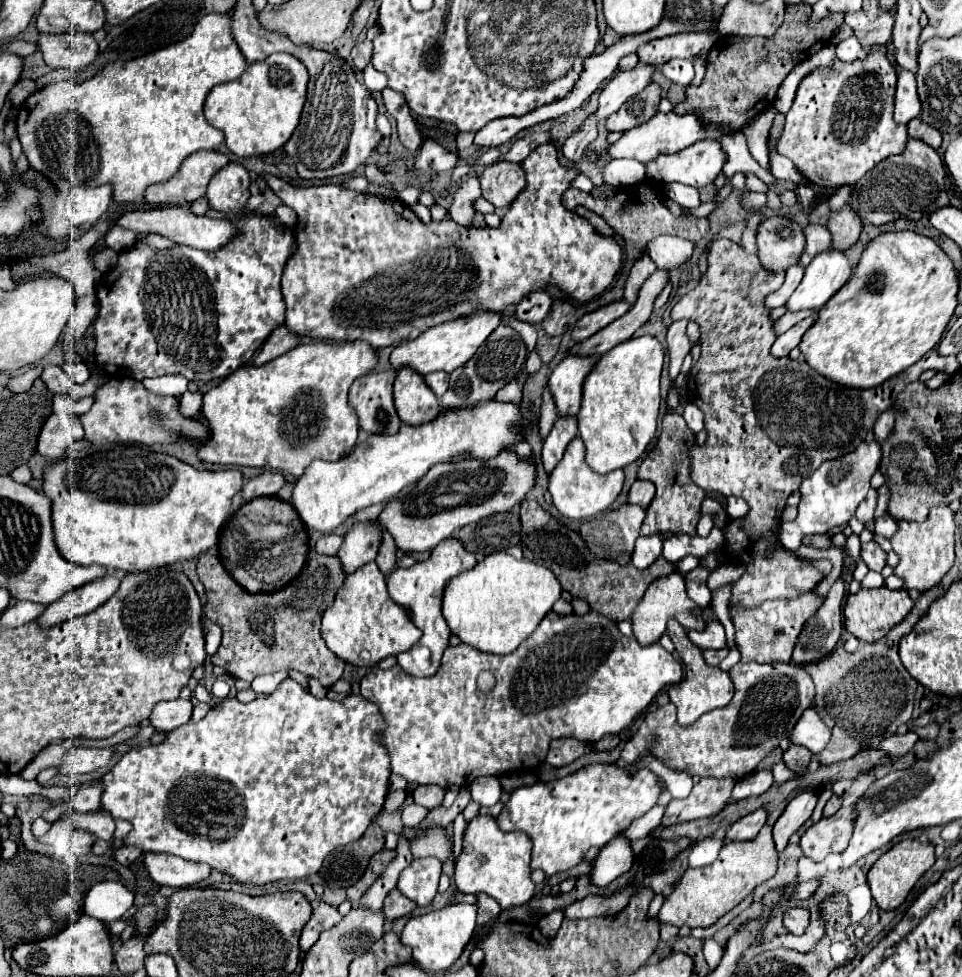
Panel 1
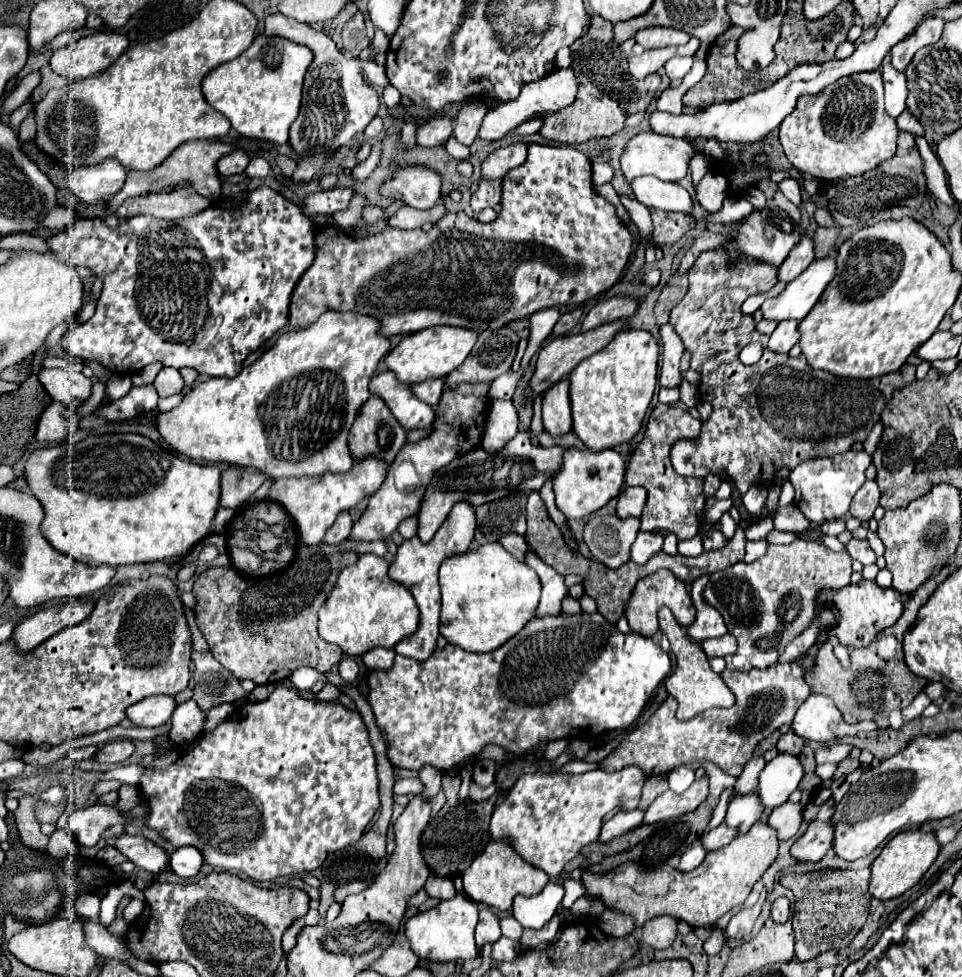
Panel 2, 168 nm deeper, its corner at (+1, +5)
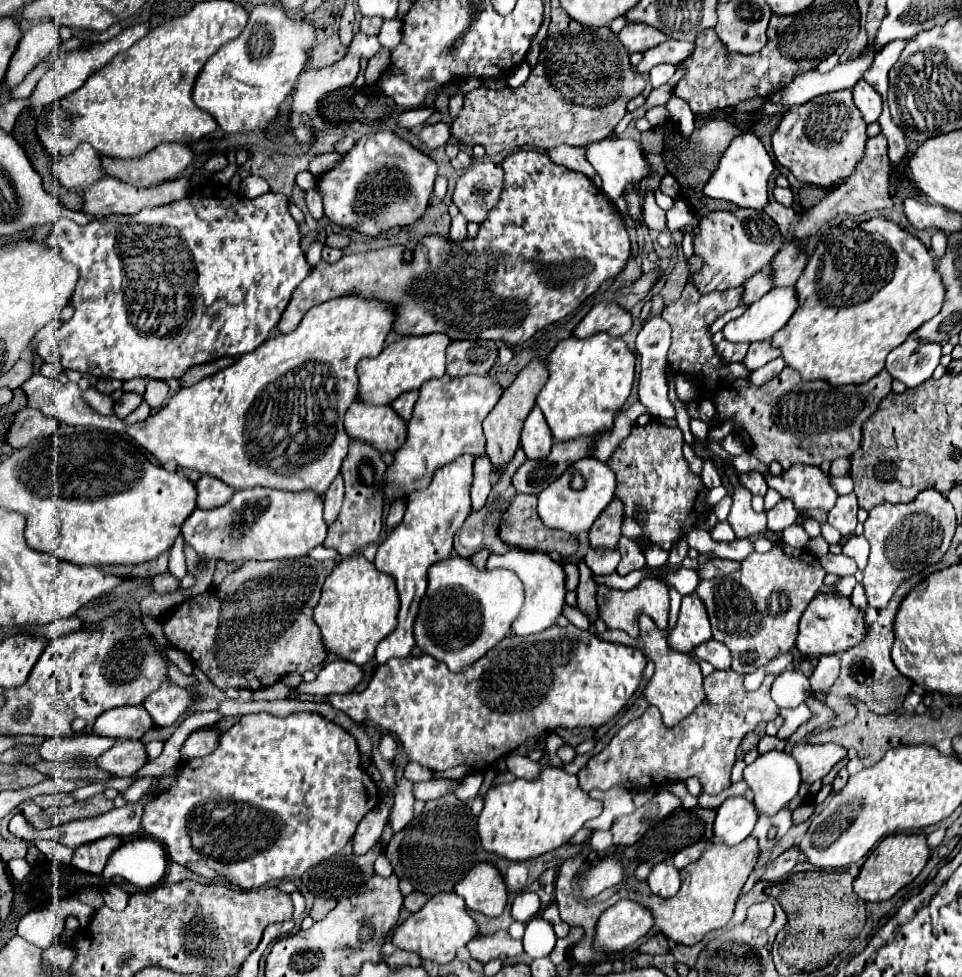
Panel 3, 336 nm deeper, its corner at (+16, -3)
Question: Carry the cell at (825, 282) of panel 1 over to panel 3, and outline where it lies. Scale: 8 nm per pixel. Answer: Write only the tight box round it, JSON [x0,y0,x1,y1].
[724,288,798,342]

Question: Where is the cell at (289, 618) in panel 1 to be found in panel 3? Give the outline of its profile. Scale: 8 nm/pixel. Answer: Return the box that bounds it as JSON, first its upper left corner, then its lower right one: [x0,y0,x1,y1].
[164,556,332,690]

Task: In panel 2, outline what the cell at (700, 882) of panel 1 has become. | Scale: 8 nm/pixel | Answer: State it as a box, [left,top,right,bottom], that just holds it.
[581,824,777,928]

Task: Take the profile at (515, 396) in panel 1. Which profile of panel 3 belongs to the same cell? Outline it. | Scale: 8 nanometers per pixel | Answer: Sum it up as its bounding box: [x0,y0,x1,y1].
[472,454,492,510]

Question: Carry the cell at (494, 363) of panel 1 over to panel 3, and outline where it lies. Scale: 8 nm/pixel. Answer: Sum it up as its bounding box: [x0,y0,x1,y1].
[446,340,498,376]

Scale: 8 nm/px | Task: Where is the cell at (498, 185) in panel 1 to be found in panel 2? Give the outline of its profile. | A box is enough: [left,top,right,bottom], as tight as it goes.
[471,180,501,214]

